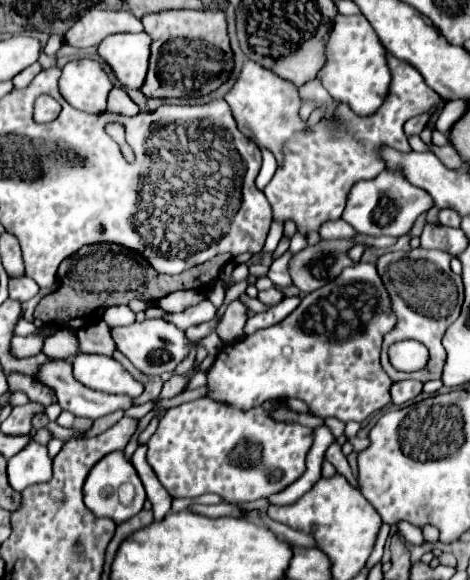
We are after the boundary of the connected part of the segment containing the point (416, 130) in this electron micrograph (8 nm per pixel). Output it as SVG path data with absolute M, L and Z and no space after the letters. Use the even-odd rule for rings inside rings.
M426 114L416 116L416 118L410 118L410 120L408 120L408 124L404 126L406 134L408 134L408 136L410 136L410 134L420 134L420 132L422 132L422 128L424 128L424 124L426 124L426 120L428 120L428 116L426 116Z

